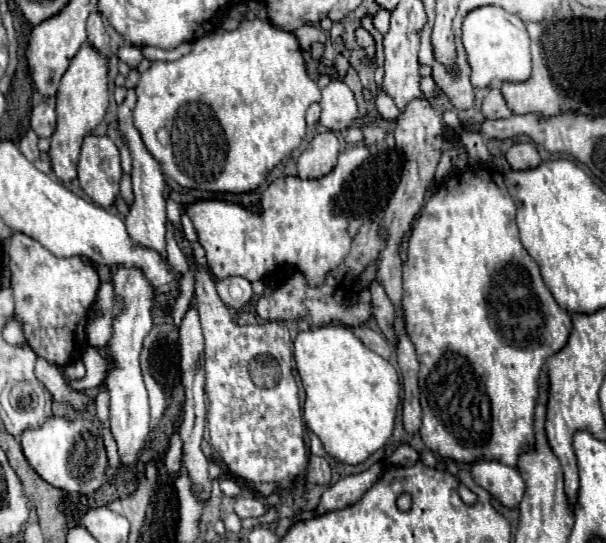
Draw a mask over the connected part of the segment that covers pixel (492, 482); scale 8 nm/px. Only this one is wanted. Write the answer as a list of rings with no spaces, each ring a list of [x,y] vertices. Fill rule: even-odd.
[[[476,460],[472,464],[472,478],[476,484],[486,488],[504,506],[518,506],[524,494],[524,480],[512,466],[494,460]]]

